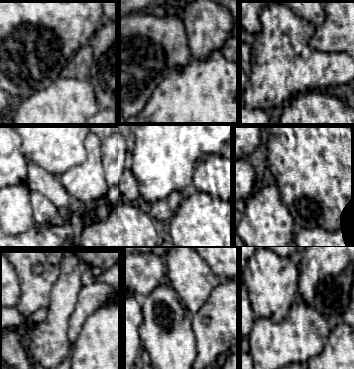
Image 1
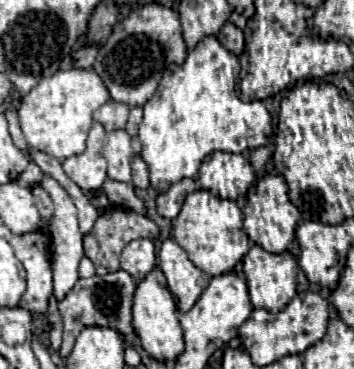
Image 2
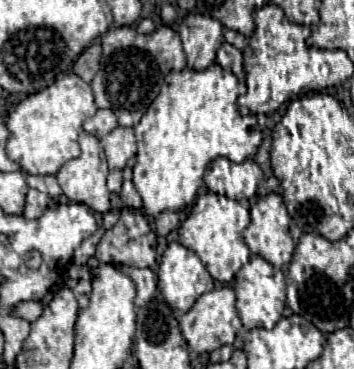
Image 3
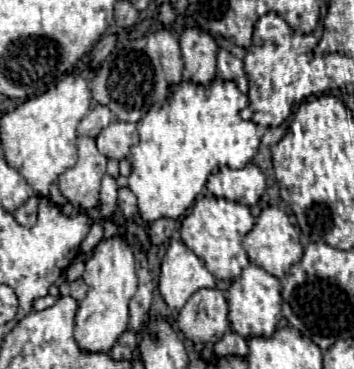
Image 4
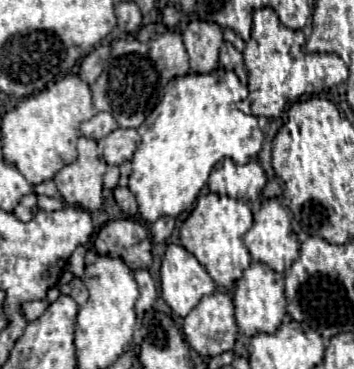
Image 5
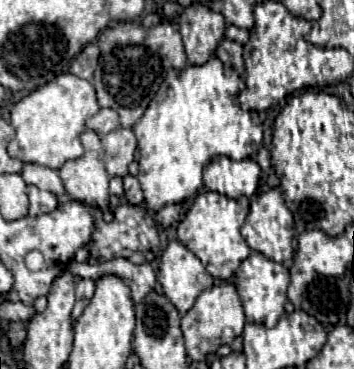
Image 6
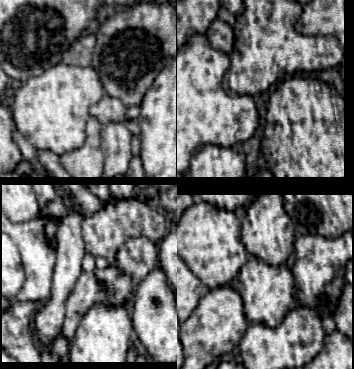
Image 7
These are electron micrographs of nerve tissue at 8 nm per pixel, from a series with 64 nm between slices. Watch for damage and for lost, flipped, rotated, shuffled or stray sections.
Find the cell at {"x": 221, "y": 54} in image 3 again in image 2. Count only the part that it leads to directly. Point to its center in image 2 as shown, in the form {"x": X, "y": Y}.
{"x": 231, "y": 37}

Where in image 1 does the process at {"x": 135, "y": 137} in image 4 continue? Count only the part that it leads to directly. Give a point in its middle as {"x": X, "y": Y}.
{"x": 116, "y": 150}

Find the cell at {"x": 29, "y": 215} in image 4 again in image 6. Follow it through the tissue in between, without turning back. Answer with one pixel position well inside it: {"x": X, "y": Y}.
{"x": 41, "y": 202}

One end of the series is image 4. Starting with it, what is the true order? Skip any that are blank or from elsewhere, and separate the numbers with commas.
4, 5, 3, 6, 1, 7, 2

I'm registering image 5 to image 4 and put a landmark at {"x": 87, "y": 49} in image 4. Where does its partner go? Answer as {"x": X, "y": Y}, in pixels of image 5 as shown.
{"x": 88, "y": 54}

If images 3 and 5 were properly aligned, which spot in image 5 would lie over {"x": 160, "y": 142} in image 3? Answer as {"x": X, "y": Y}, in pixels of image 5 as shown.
{"x": 162, "y": 143}

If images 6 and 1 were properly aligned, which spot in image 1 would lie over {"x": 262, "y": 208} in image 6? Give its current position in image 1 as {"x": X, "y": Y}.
{"x": 258, "y": 211}

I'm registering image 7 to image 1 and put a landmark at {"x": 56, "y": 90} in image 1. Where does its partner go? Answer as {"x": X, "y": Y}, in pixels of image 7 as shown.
{"x": 56, "y": 76}

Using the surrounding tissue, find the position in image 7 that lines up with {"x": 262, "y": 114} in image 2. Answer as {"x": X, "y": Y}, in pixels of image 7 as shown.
{"x": 251, "y": 106}

